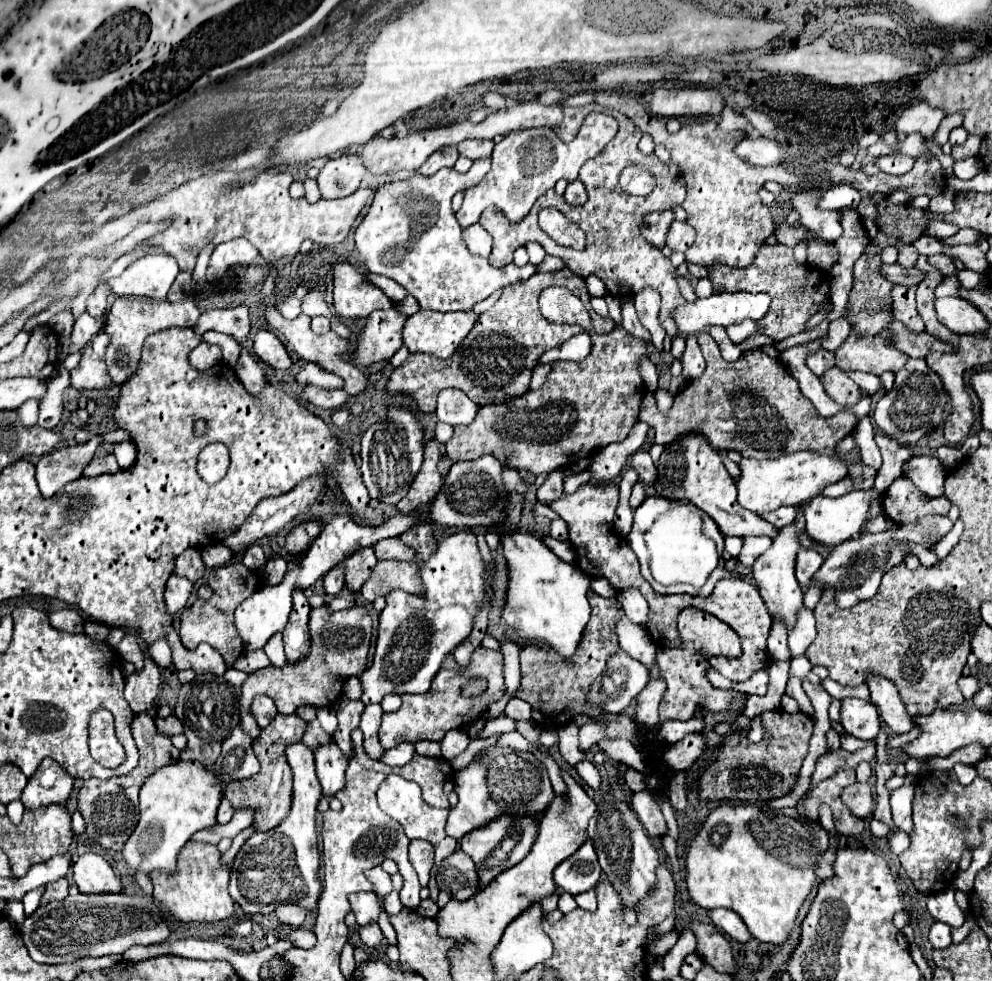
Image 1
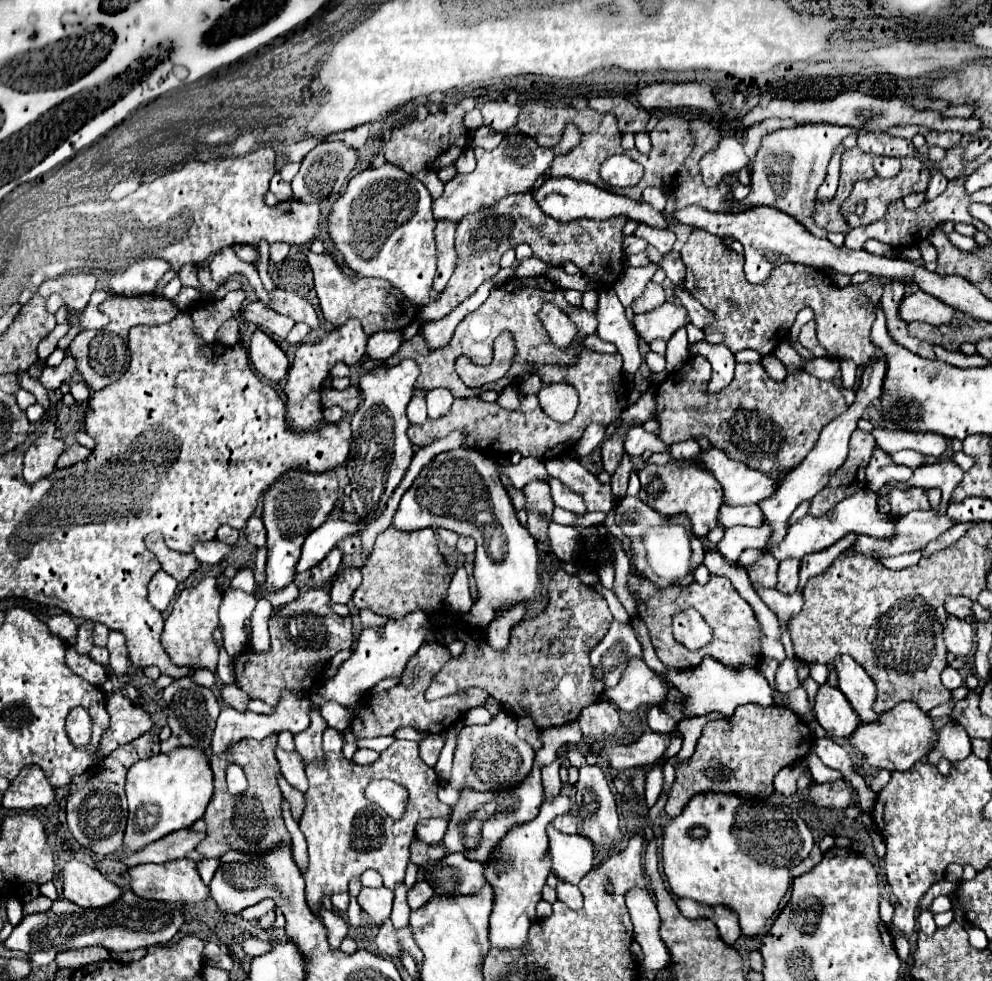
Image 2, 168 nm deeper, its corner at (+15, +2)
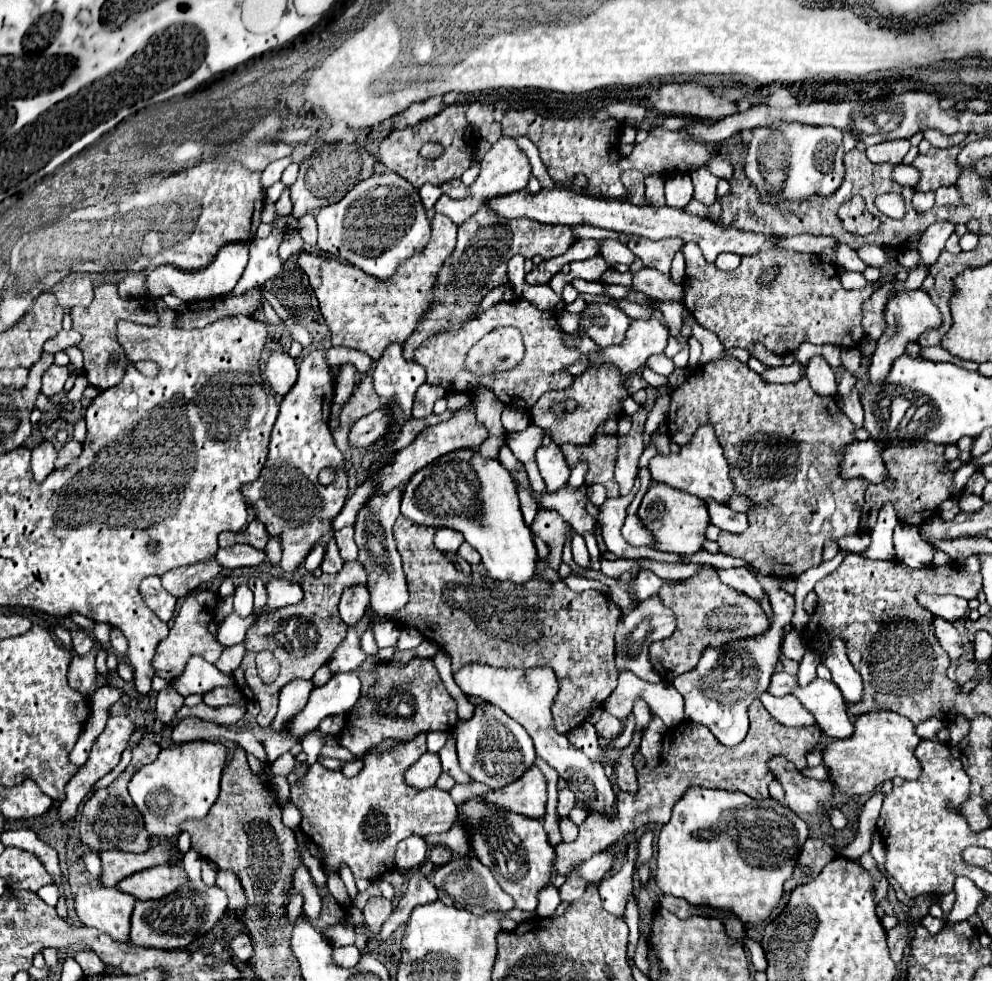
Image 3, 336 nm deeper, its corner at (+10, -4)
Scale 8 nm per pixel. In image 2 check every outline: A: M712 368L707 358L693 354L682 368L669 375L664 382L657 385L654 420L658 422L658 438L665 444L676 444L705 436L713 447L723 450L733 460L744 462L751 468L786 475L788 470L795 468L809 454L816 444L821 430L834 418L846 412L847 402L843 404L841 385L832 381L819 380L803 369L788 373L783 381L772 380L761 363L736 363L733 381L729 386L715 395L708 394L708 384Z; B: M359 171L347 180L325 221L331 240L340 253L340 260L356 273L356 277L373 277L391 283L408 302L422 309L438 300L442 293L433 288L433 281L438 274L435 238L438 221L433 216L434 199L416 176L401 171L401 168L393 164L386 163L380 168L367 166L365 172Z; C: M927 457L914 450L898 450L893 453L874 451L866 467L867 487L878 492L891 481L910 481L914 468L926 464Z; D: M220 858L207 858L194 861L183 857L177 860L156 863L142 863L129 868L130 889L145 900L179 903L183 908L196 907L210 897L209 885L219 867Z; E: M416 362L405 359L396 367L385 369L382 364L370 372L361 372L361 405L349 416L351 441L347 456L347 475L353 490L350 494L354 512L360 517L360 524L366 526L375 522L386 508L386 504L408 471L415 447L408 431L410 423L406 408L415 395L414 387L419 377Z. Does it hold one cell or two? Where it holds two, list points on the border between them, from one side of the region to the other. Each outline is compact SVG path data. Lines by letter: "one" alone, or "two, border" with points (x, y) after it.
A: one
B: one
C: two, border (888, 453), (887, 455), (894, 462), (910, 465), (913, 468)
D: two, border (196, 861), (198, 875), (207, 885)
E: one

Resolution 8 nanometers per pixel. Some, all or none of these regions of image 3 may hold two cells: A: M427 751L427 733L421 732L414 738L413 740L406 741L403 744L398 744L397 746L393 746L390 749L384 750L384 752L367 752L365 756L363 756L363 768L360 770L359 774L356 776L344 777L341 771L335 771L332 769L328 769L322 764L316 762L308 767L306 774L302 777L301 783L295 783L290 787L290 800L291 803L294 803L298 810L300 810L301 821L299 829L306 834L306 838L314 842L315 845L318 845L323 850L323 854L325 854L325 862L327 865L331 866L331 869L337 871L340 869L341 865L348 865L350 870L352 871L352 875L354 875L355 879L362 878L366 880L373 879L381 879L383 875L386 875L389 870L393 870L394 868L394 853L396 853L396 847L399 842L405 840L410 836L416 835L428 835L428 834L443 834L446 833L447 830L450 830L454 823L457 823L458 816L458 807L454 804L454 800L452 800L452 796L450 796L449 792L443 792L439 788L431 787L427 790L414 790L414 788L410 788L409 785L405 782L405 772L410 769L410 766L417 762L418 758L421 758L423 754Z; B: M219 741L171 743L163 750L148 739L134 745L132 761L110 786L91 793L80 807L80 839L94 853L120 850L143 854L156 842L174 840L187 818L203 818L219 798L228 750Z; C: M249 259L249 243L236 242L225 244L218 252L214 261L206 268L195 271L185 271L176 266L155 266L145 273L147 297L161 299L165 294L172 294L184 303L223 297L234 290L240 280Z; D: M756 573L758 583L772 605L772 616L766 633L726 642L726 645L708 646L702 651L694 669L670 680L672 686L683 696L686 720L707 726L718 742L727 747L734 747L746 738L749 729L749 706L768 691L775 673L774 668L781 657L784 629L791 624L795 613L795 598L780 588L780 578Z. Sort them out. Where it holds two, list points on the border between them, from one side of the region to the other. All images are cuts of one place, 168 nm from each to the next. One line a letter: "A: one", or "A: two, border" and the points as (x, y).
A: one
B: two, border (161, 749), (152, 761), (146, 763), (130, 779), (127, 786), (131, 800), (154, 841)
C: one
D: one

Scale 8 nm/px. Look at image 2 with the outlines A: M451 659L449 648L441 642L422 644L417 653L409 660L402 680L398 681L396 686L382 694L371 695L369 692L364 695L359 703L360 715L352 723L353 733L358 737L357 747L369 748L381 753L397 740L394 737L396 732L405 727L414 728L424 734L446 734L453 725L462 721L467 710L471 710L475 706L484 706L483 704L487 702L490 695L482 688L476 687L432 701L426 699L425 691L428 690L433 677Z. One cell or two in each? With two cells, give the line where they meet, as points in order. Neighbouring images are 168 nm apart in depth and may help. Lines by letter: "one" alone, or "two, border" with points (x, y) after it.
A: two, border (393, 735), (375, 737), (358, 738)

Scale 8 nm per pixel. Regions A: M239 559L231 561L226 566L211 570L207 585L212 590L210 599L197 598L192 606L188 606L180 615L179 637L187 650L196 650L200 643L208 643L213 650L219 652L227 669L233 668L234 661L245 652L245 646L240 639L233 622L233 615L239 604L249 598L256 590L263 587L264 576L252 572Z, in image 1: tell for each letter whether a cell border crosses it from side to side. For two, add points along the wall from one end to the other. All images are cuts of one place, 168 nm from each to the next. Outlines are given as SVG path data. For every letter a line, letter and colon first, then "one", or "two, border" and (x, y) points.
A: one

